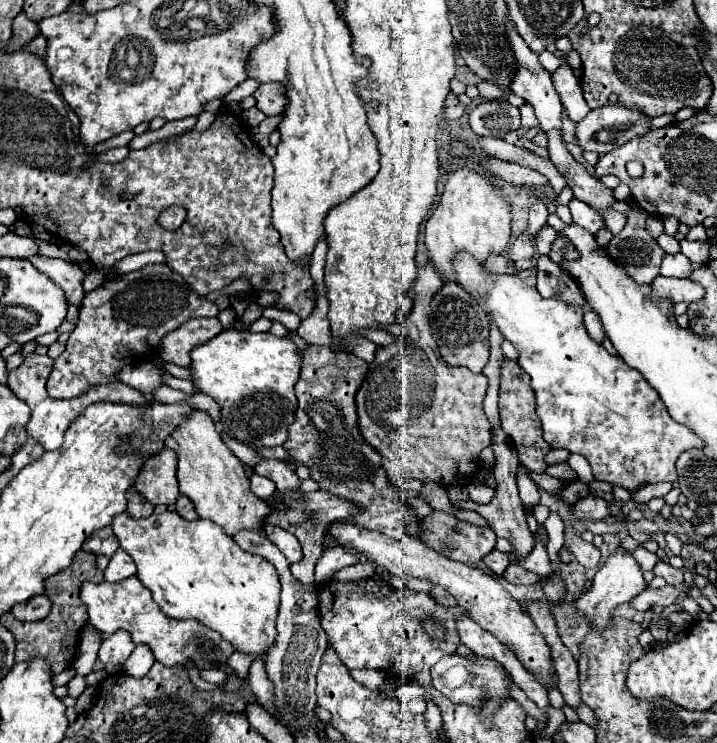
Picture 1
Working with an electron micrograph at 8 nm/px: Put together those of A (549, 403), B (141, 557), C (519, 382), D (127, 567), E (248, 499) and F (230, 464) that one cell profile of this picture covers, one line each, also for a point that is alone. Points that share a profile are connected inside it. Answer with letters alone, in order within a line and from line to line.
A
B
C
D
E F

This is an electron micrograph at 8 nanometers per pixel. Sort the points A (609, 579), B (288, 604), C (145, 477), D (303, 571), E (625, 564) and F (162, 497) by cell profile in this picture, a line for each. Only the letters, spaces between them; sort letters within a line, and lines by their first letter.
A E
B
C F
D

